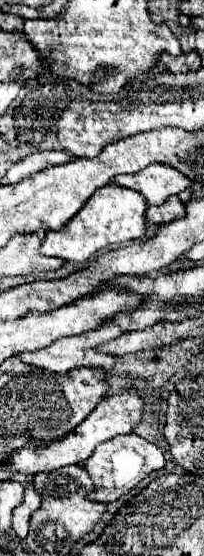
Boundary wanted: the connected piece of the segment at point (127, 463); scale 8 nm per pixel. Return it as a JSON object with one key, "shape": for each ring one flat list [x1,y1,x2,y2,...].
{"shape":[[130,433,130,435,120,435,114,437,106,443,100,443,94,451,94,455,86,461,86,469,94,481,94,491,88,495,90,501,100,501,100,503,112,503,118,501,122,495,130,493,142,479,146,479,150,473,162,471,166,465,164,453,150,441]]}

